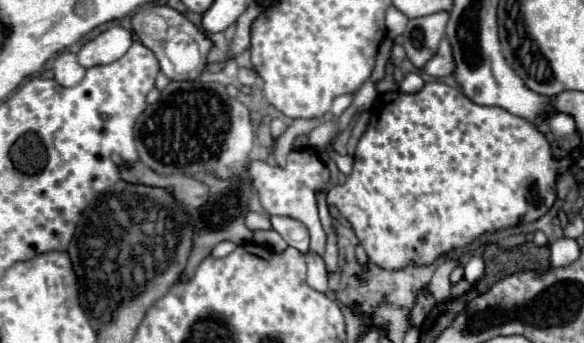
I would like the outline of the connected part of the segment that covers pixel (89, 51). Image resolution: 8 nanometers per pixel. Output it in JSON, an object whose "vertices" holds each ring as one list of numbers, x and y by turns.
{"vertices":[[112,26,82,46,82,50,78,52,78,62,84,68,112,64,126,54,130,44,132,44,130,32,122,26]]}

